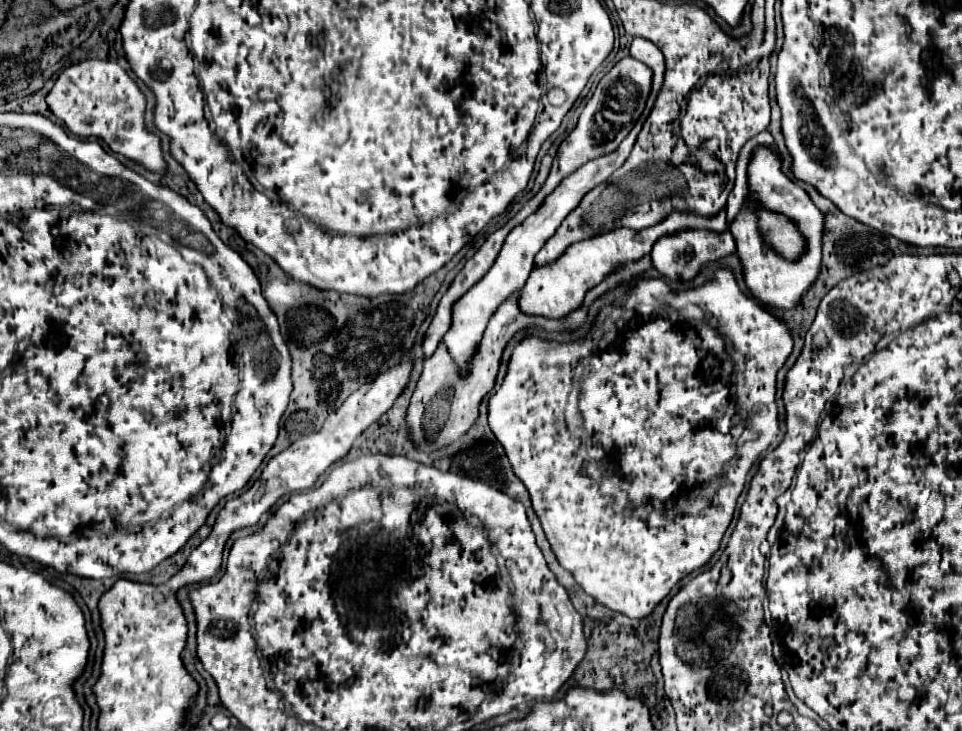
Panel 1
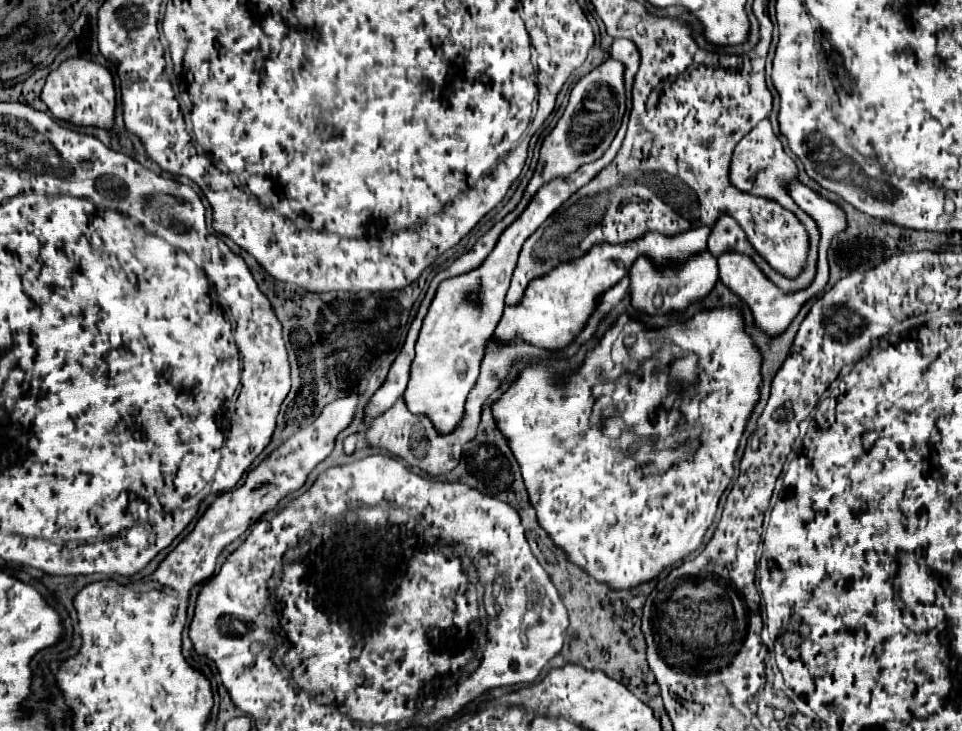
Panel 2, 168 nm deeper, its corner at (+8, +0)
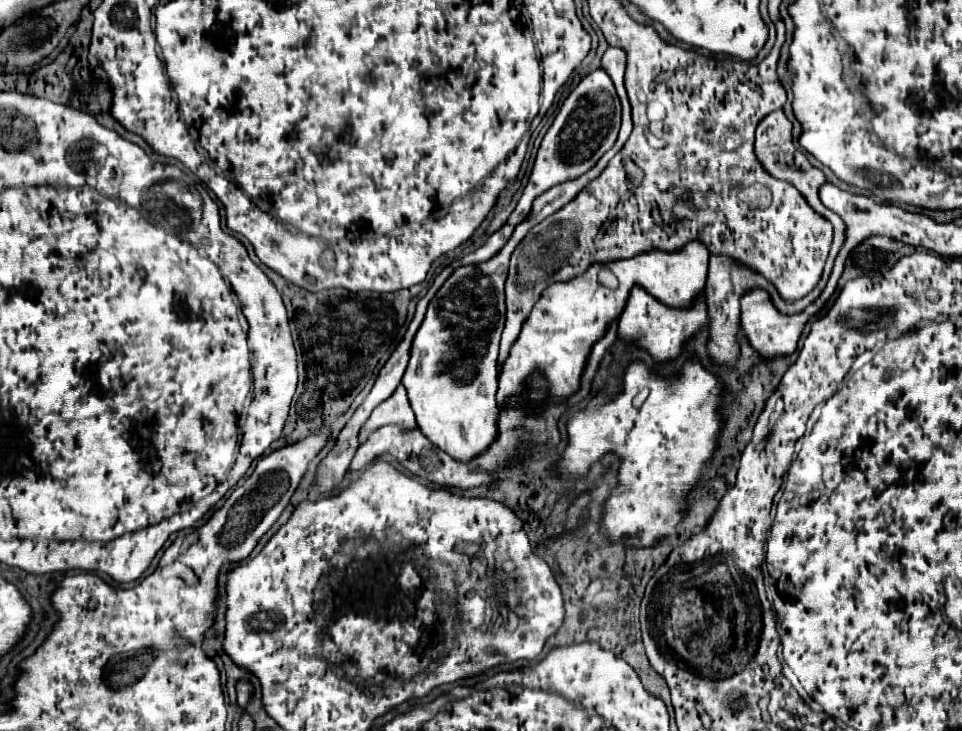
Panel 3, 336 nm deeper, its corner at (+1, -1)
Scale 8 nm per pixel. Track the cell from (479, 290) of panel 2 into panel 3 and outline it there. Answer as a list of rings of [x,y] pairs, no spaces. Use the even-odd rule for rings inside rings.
[[[607,48],[603,54],[601,66],[609,76],[613,76],[613,84],[617,86],[617,94],[623,104],[623,124],[615,146],[593,166],[593,170],[585,172],[581,178],[563,182],[543,192],[531,208],[531,214],[515,228],[513,236],[507,244],[487,262],[475,266],[457,268],[435,298],[429,302],[425,320],[415,334],[411,346],[411,360],[403,376],[403,386],[407,388],[407,396],[411,408],[417,418],[417,426],[421,432],[449,456],[467,462],[477,454],[485,452],[487,446],[495,440],[495,420],[497,420],[497,358],[499,358],[499,342],[505,326],[505,280],[509,270],[509,258],[517,244],[527,236],[527,232],[539,224],[543,218],[561,210],[567,202],[571,202],[591,180],[595,180],[609,160],[623,148],[629,140],[633,122],[631,120],[631,104],[625,90],[625,70],[627,70],[627,54],[623,48]]]

